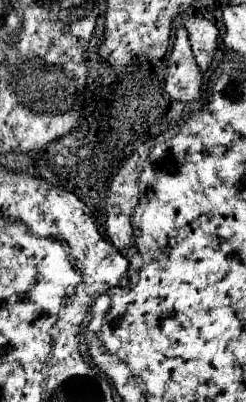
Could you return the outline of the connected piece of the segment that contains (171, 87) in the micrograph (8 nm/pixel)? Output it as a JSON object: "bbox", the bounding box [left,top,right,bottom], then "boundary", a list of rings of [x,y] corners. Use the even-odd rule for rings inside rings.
{"bbox":[166,28,202,102],"boundary":[[[186,28],[176,30],[176,40],[166,66],[166,92],[180,102],[192,102],[200,96],[202,72],[190,50]]]}

